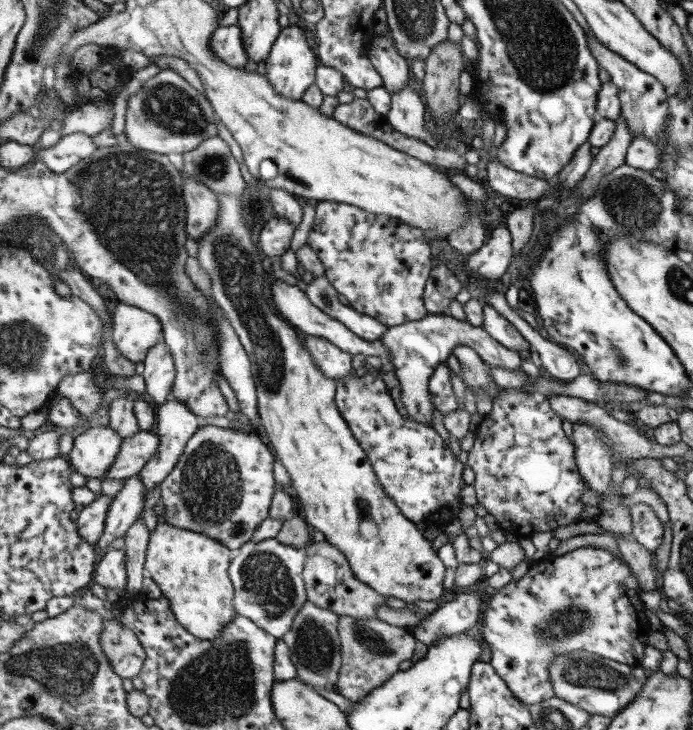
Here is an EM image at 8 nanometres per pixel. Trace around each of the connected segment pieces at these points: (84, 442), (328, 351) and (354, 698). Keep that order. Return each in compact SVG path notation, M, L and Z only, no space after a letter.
M95 424L82 435L74 436L73 448L67 459L74 471L85 476L86 480L90 478L103 480L107 476L107 471L111 470L111 465L115 463L115 459L118 458L124 441L123 435L111 427L111 424L105 426Z
M304 334L304 340L315 363L327 377L335 380L345 378L352 374L358 365L355 356L327 338Z
M342 615L340 621L343 667L337 692L353 703L361 702L365 696L381 687L399 672L401 662L413 661L417 640L410 629L389 624L379 618L359 619Z

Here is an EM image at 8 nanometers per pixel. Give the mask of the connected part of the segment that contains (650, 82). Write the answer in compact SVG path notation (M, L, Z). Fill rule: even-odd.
M592 31L590 34L586 34L586 38L589 49L593 57L598 61L599 67L601 69L605 68L609 72L610 80L619 90L622 114L627 119L627 123L629 123L629 127L633 131L633 136L641 135L655 139L655 137L663 135L663 131L667 131L667 117L670 114L670 105L666 101L669 94L667 90L662 88L655 76L643 72L643 69L607 48Z

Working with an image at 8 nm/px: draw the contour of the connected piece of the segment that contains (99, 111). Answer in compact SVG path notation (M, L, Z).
M89 104L80 109L75 108L67 115L61 134L69 136L69 134L83 132L83 134L89 134L89 136L94 137L105 131L105 129L109 129L113 114L112 106L99 107L95 104Z

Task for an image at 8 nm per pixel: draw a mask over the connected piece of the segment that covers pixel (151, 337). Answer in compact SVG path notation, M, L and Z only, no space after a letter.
M120 301L113 312L113 341L133 363L145 362L148 353L164 340L163 323L155 313Z

